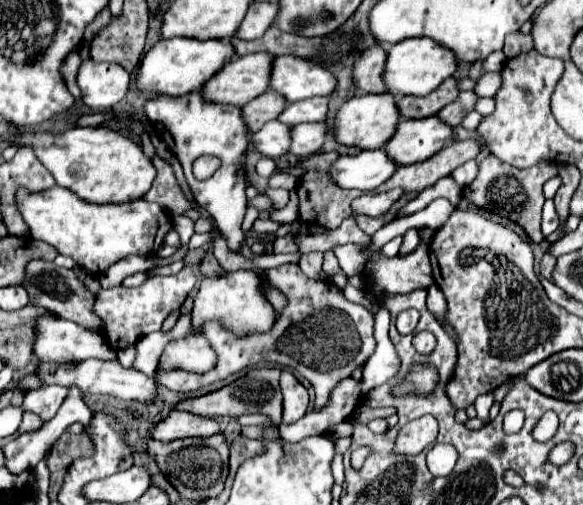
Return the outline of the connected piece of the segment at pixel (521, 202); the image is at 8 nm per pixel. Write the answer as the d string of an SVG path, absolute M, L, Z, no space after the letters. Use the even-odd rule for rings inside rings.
M485 157L479 165L479 173L475 177L475 181L467 187L469 199L483 209L491 209L503 217L509 217L511 221L519 223L527 235L531 237L533 243L541 243L545 241L545 235L541 233L541 207L543 207L543 185L547 179L557 175L557 165L553 161L539 161L533 167L527 169L517 169L509 163L499 161L497 157ZM521 193L523 197L521 197Z

